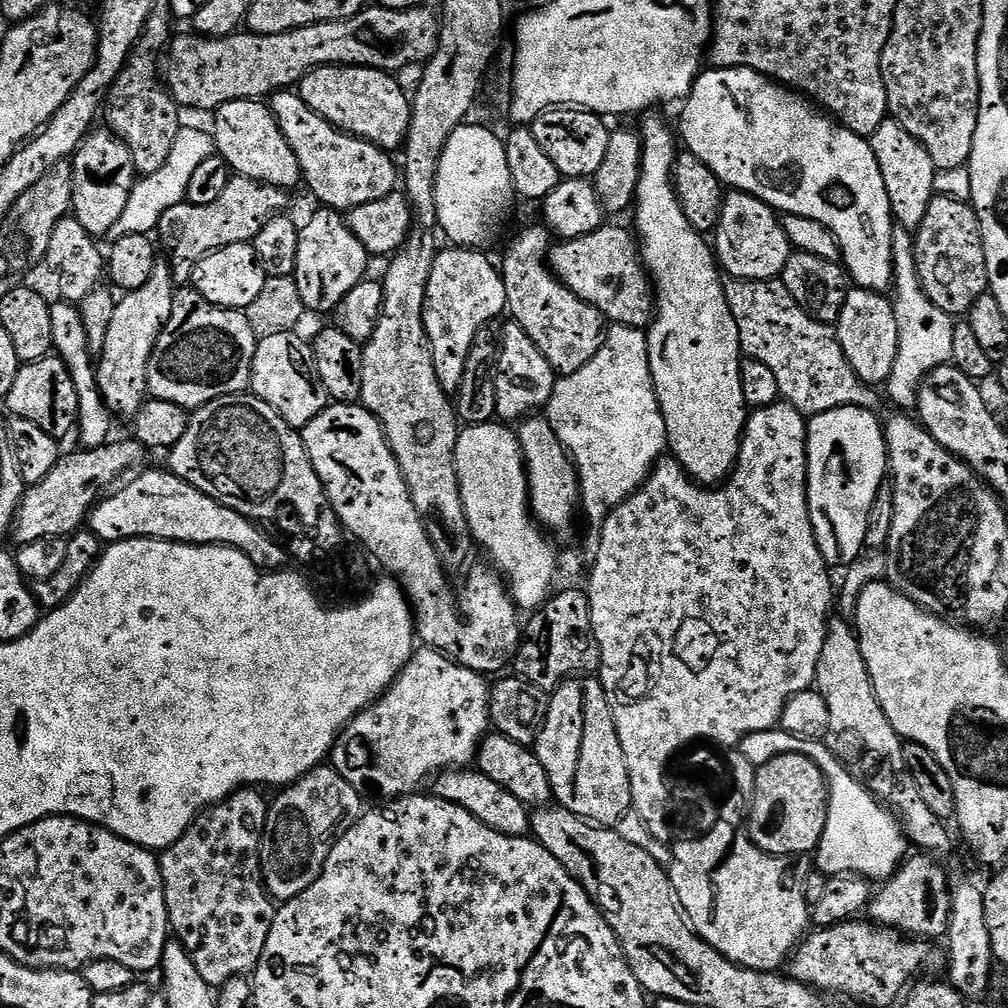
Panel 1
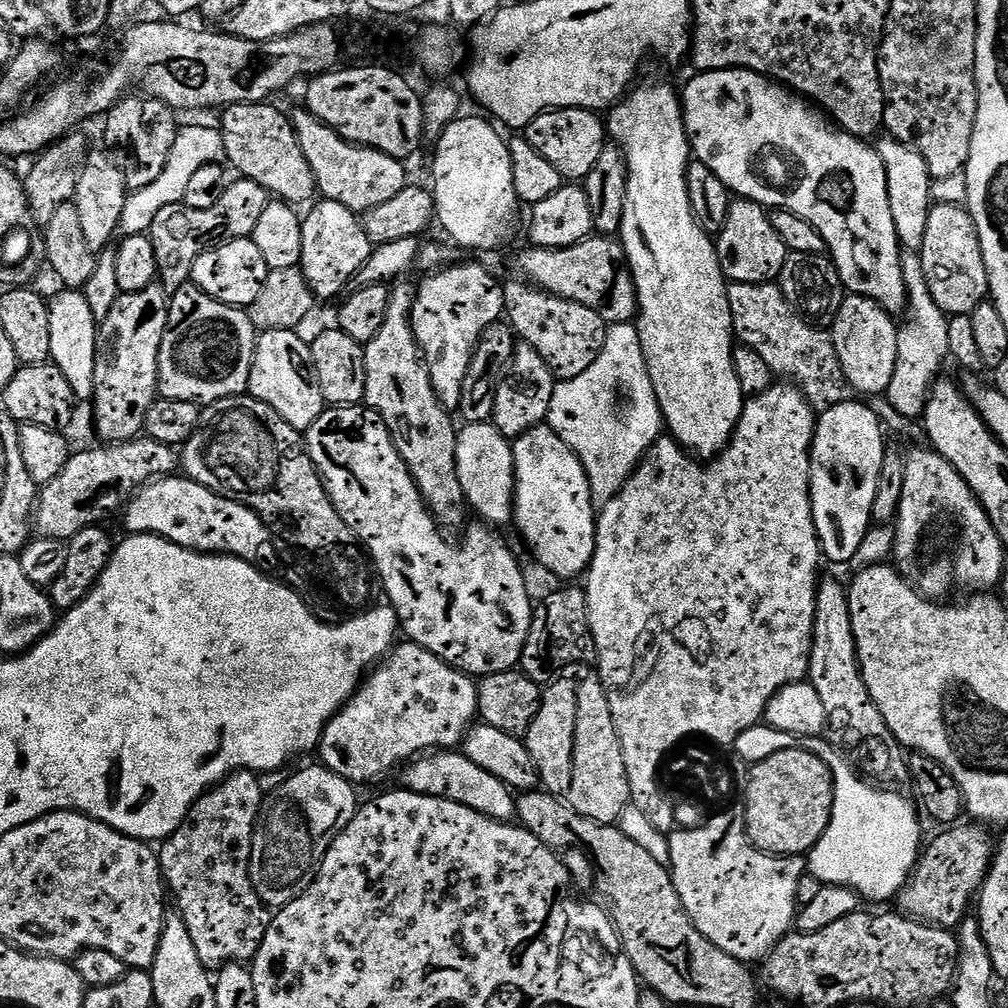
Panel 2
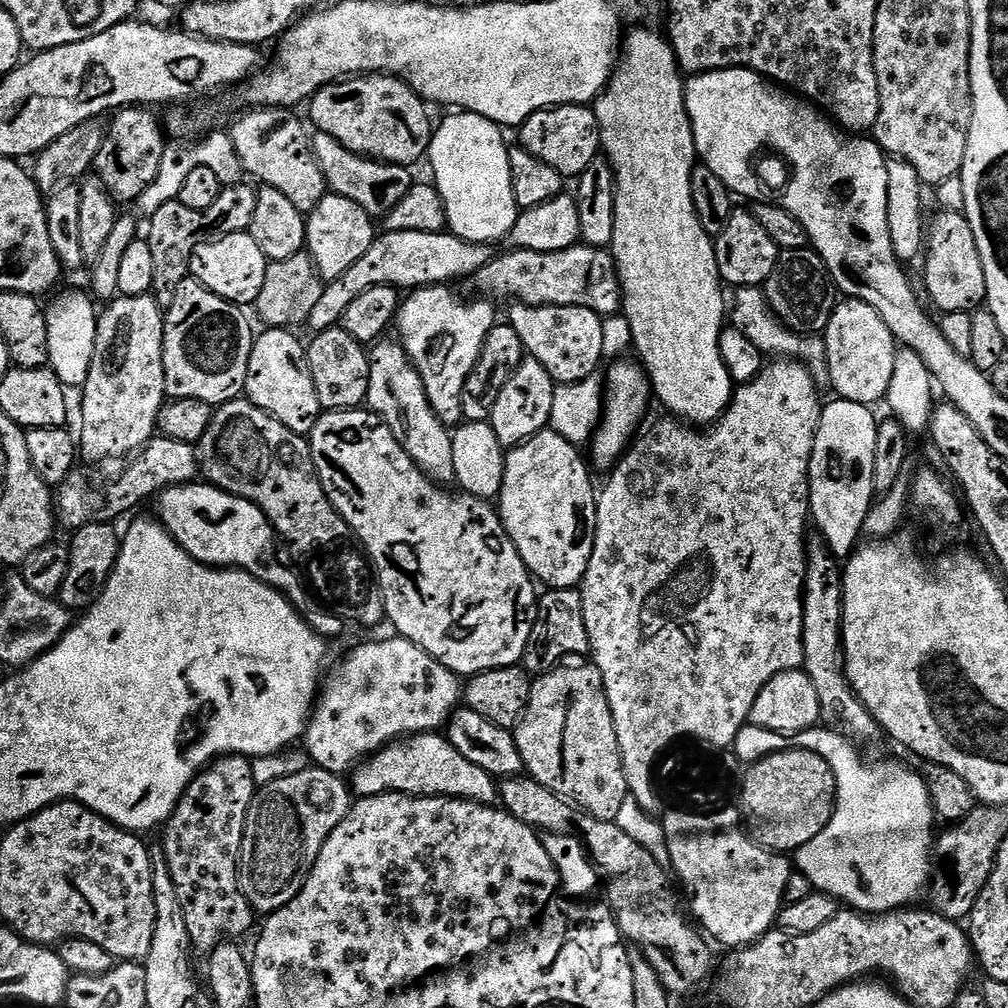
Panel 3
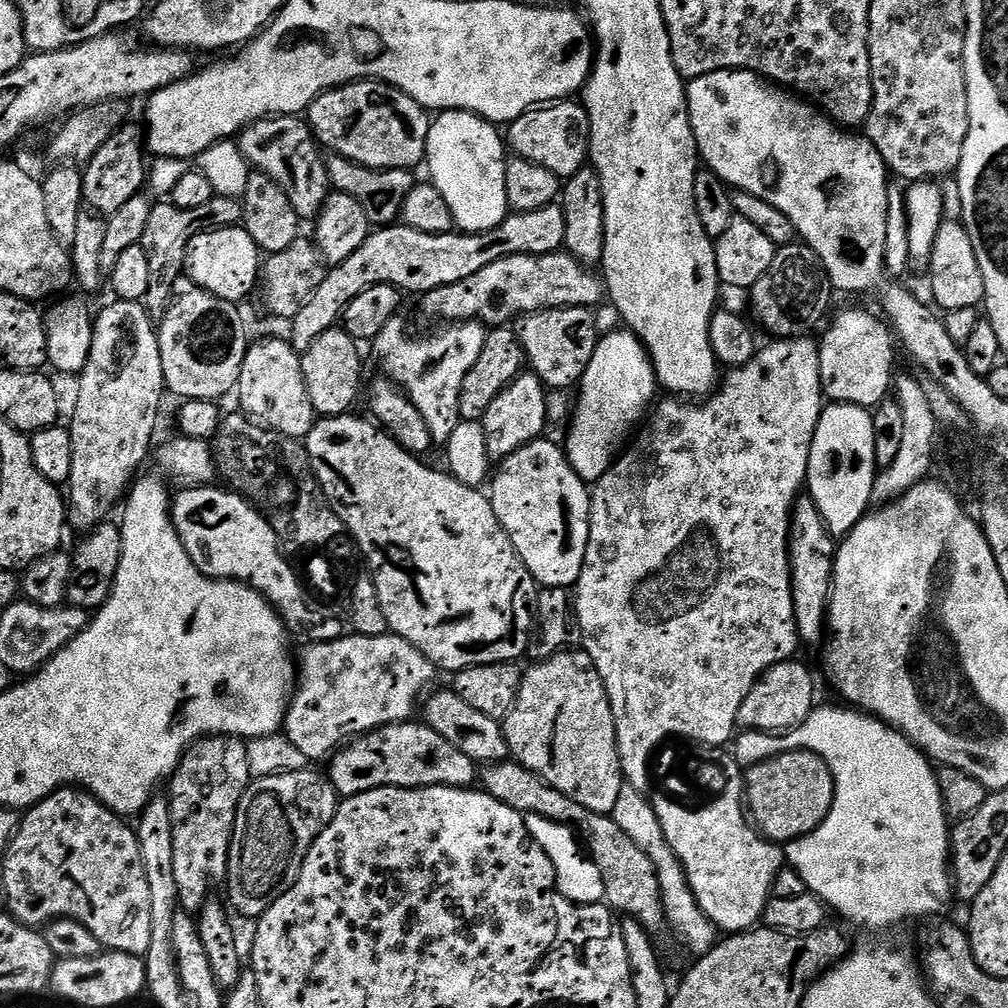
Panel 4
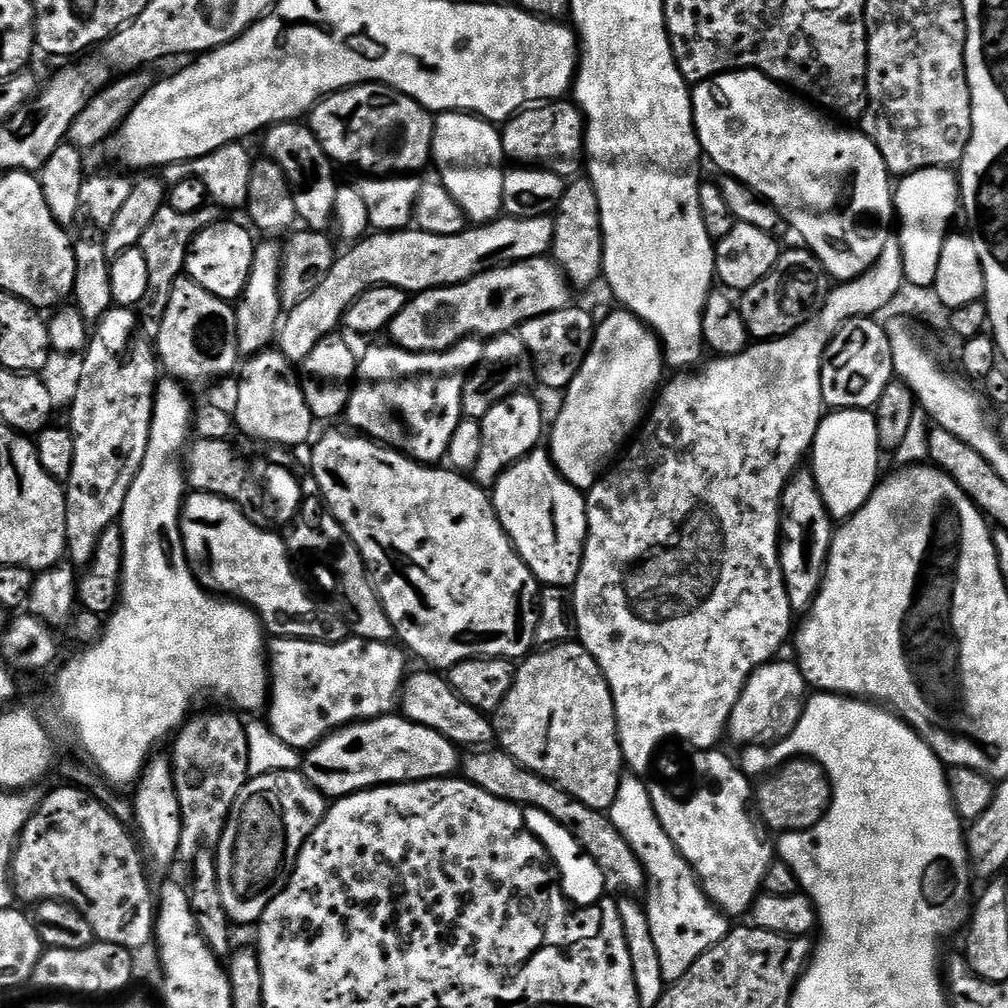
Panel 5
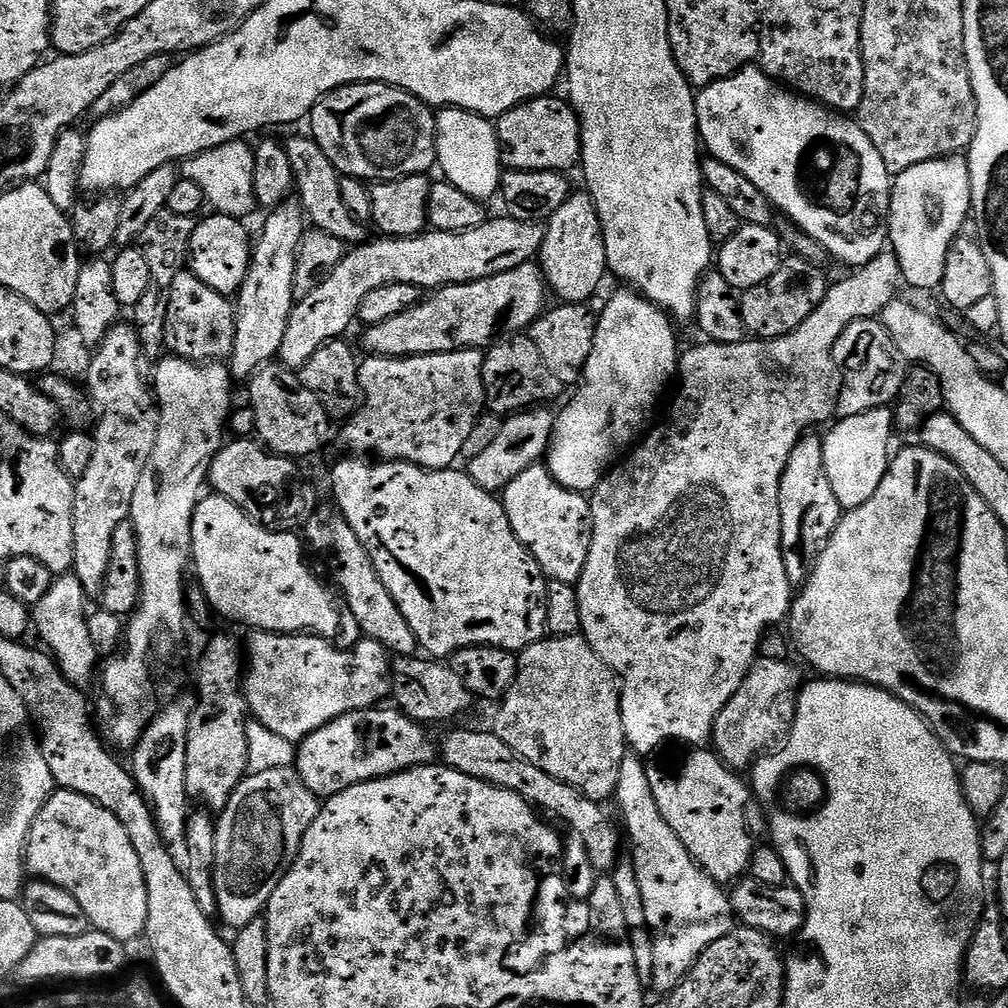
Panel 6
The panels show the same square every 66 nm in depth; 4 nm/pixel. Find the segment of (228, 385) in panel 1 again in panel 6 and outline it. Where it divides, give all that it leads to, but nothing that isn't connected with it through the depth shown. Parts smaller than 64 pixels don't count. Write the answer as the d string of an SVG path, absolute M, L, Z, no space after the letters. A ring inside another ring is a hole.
M181 270L168 291L165 349L181 360L224 362L231 357L235 329L233 301L210 290L210 286L206 286L206 282L202 282L191 270Z

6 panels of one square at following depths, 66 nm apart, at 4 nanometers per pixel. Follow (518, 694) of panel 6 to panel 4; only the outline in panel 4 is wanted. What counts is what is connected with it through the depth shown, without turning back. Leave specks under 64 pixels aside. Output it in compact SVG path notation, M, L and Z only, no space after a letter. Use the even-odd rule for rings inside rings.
M560 650L548 660L533 663L522 678L522 686L518 690L516 705L512 713L504 717L502 727L508 743L511 759L526 768L526 762L532 762L532 722L534 714L544 714L544 710L558 710L552 736L550 750L556 756L554 766L550 770L550 786L566 798L574 798L578 806L586 806L594 814L611 816L614 805L618 802L618 794L626 786L624 771L620 765L620 751L616 741L616 723L610 706L610 698L606 694L606 686L589 658L583 650Z

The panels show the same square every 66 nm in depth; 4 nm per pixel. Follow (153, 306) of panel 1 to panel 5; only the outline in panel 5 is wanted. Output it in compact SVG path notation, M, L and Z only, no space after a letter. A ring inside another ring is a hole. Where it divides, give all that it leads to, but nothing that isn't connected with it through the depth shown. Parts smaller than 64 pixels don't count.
M114 306L99 320L95 328L82 352L82 380L77 384L78 394L70 407L72 470L66 477L64 490L68 539L66 556L76 566L86 566L92 561L104 531L119 521L126 506L126 494L130 494L130 486L146 458L146 446L150 442L152 429L152 411L156 401L158 357L153 341L140 325L139 315L133 309Z

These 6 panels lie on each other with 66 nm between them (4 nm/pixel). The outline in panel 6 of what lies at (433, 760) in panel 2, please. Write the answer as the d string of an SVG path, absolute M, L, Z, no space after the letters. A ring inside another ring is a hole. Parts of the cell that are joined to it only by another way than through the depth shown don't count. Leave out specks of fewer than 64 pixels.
M384 707L351 712L299 741L294 767L316 797L327 798L367 780L433 763L434 744L428 741L427 731L395 707Z

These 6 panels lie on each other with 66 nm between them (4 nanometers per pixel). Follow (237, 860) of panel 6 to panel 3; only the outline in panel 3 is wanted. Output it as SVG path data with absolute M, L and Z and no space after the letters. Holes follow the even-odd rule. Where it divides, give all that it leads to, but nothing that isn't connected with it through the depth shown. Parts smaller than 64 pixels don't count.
M309 766L302 770L302 774L293 774L291 778L278 778L278 782L263 785L257 791L254 802L250 802L240 851L240 889L257 913L276 912L302 890L326 838L334 834L334 826L338 826L338 822L346 818L354 803L349 785L340 780L343 779L335 772Z

